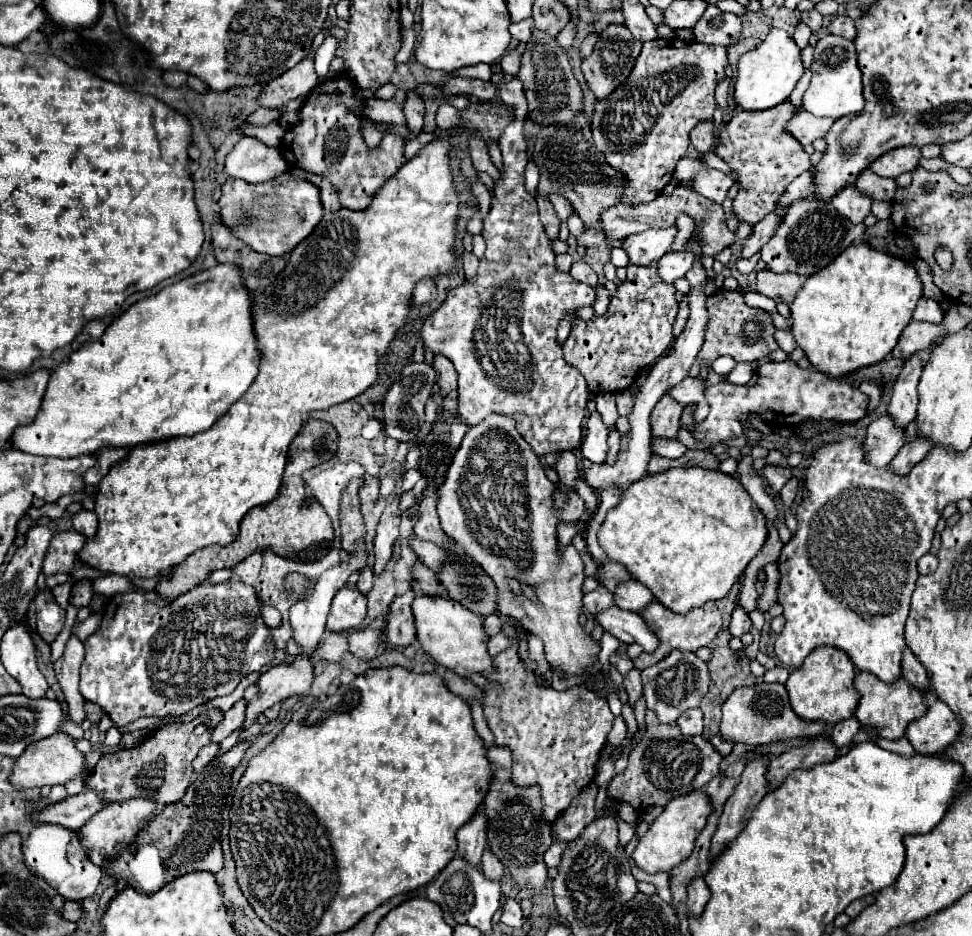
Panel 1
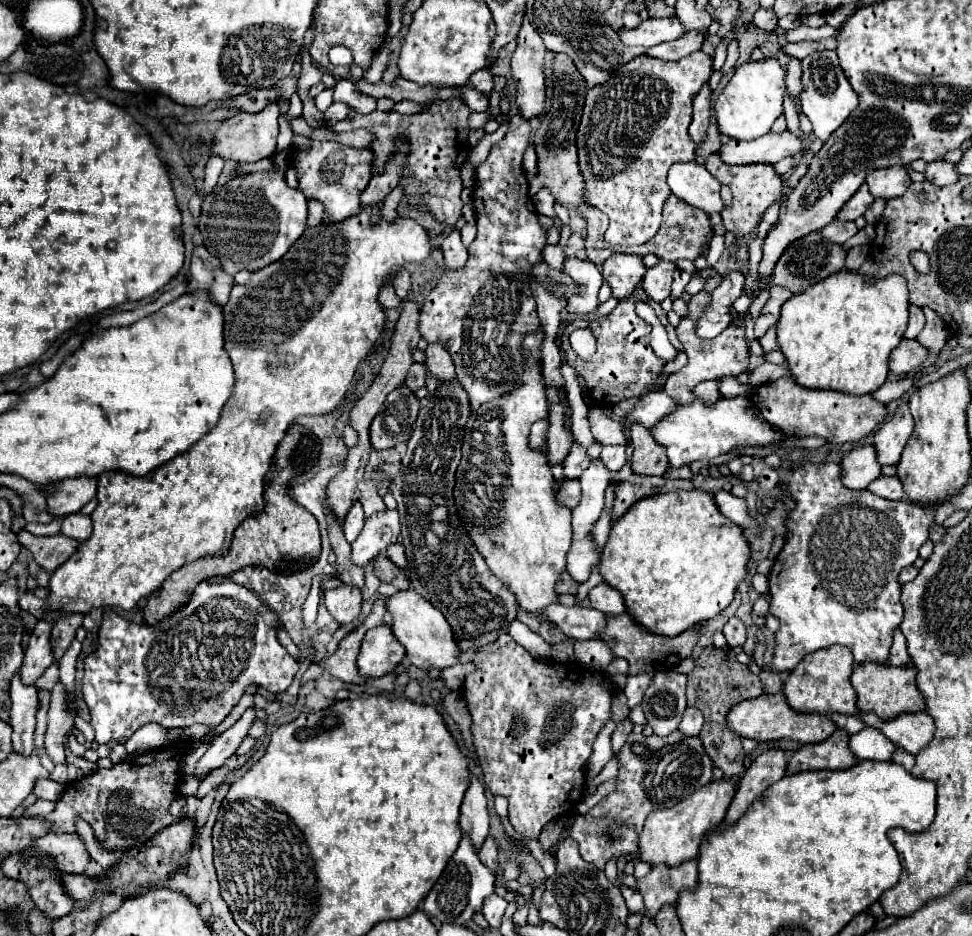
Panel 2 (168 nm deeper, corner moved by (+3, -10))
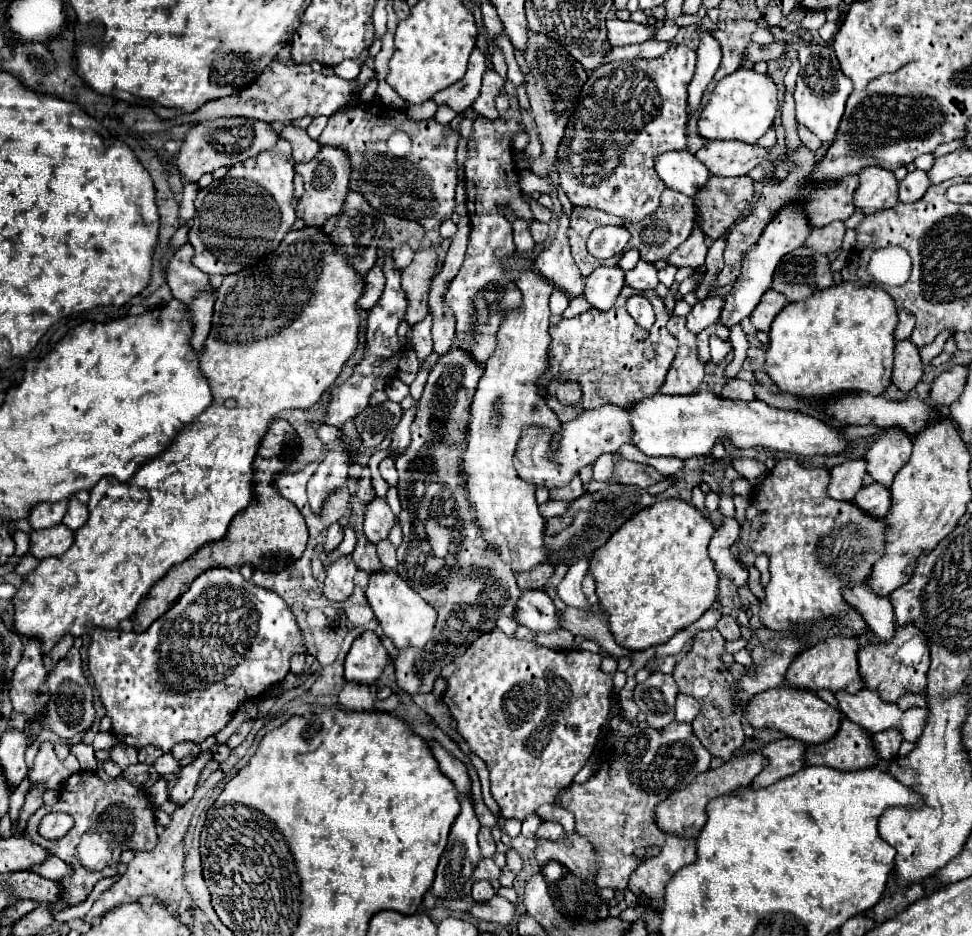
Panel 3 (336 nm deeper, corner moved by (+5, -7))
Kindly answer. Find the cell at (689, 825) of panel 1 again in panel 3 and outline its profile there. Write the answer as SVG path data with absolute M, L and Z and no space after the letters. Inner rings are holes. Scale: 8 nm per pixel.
M746 753L746 755L732 757L730 761L726 761L724 765L720 765L718 769L704 771L690 785L686 785L684 789L680 789L678 793L674 793L672 797L668 797L666 801L662 801L656 807L658 829L668 831L668 833L676 833L676 835L682 835L682 837L698 837L700 829L706 823L706 805L708 805L708 801L714 799L714 797L720 797L720 795L728 795L728 793L736 791L738 787L750 785L752 779L766 765L768 765L768 761L766 761L766 757L762 753Z

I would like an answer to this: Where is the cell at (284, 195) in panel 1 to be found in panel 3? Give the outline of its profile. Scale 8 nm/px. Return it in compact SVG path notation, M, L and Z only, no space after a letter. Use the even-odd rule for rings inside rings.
M280 137L272 149L230 167L224 179L212 181L212 185L198 191L188 243L194 247L192 263L200 271L208 275L238 273L280 245L296 221L296 213L290 205L294 193L294 165L292 145Z

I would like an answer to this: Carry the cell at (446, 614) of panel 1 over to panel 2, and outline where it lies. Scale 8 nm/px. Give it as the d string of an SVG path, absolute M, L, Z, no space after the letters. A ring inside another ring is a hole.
M414 590L396 592L386 600L386 608L394 614L392 632L406 648L406 654L416 668L422 670L436 668L442 672L444 668L450 668L460 662L460 648L456 638L452 636L452 626L444 618L444 614L438 608L434 608L426 598L422 598L418 592Z

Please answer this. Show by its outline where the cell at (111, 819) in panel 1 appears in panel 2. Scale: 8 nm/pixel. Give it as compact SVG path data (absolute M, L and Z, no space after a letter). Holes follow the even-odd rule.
M78 832L42 836L28 850L54 856L56 868L60 872L70 872L70 874L82 874L86 870L86 864L92 860L86 850L86 844Z

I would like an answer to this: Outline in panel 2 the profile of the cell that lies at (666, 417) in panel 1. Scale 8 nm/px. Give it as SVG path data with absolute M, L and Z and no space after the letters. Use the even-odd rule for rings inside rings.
M632 424L630 438L634 444L632 470L648 476L662 476L668 470L668 456L656 440L652 440L652 428Z

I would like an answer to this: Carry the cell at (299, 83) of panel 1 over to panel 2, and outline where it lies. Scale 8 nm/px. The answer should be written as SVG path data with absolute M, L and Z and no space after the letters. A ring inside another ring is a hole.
M270 104L264 108L264 112L234 116L232 120L224 120L224 124L218 128L214 136L214 154L220 154L222 158L232 158L240 162L258 162L262 158L270 158L276 150L276 136L278 136L278 104Z

